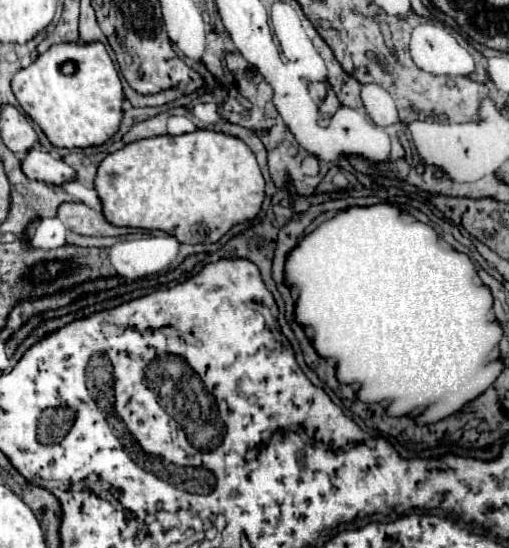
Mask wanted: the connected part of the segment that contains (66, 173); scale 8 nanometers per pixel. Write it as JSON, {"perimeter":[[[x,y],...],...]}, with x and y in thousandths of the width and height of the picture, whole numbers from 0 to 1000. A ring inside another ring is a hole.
{"perimeter":[[[61,272],[49,290],[41,294],[45,316],[57,327],[84,330],[92,338],[124,338],[136,330],[147,330],[151,316],[143,305],[136,305],[124,290],[108,290],[96,279],[73,272]]]}

